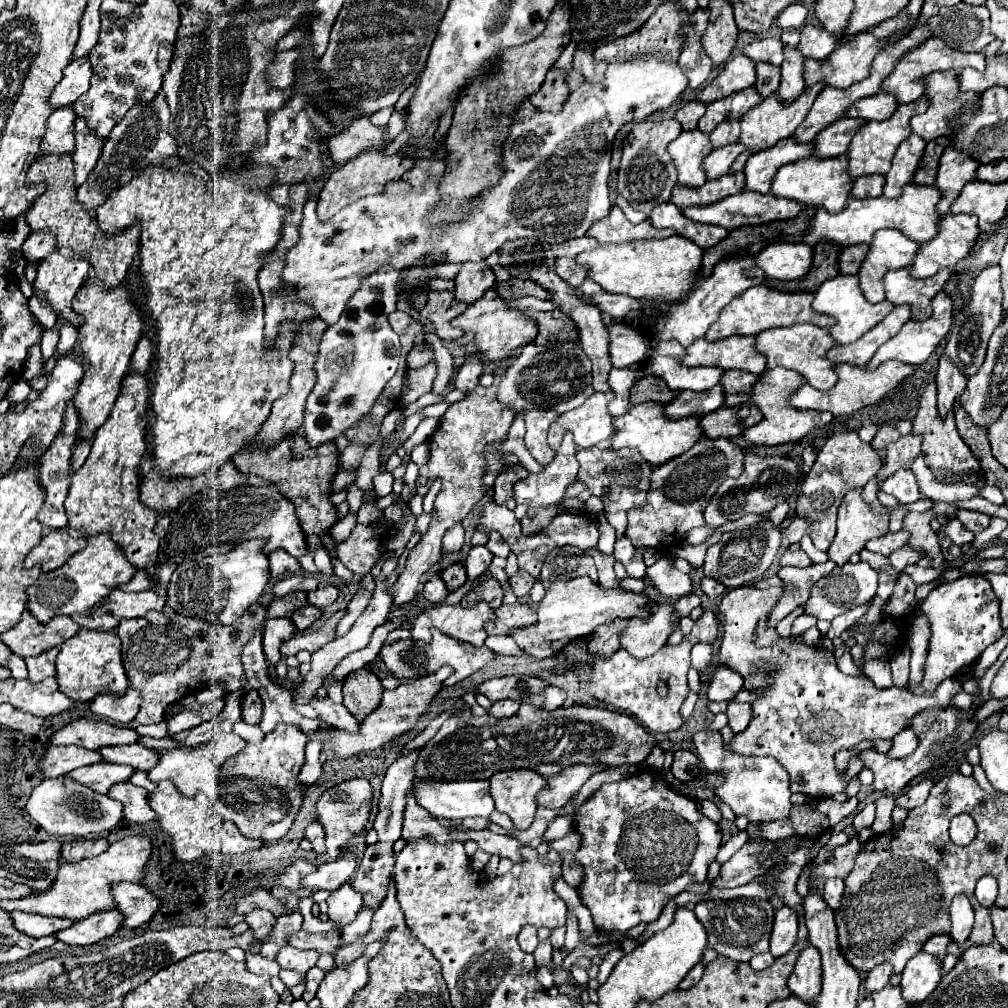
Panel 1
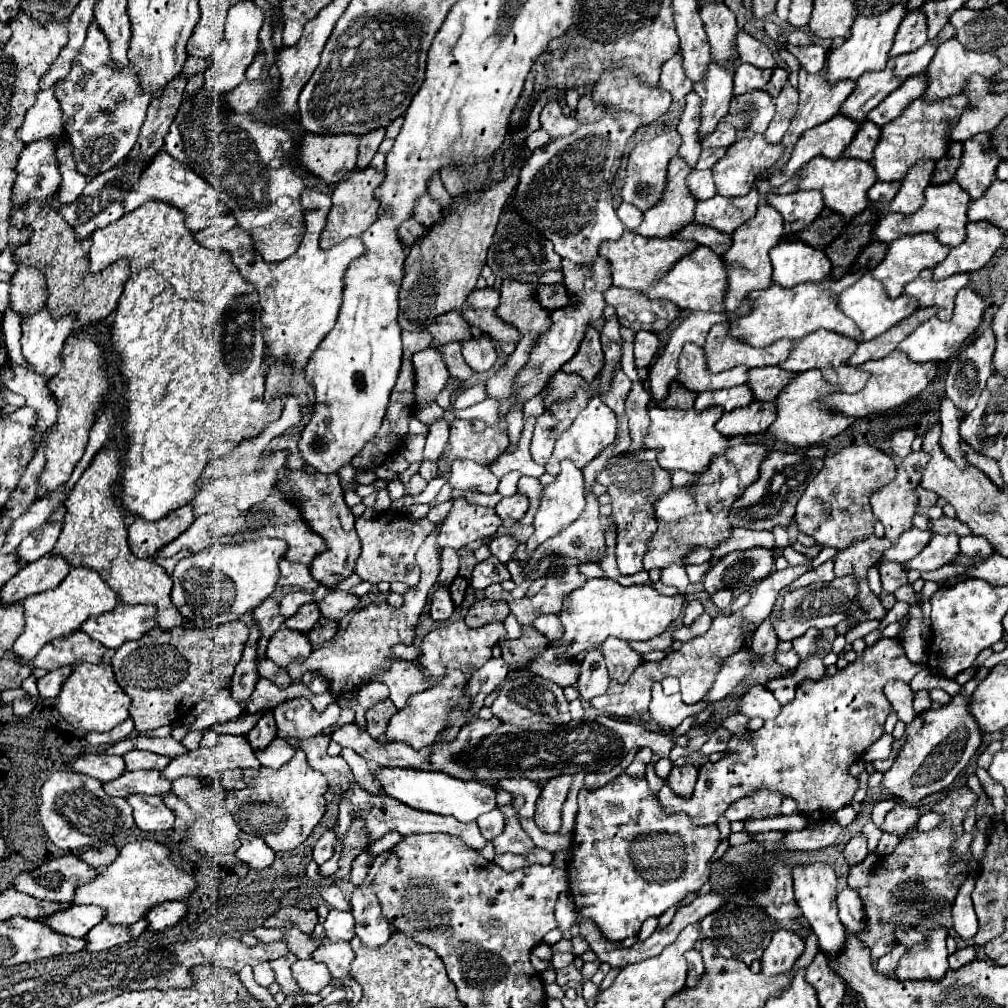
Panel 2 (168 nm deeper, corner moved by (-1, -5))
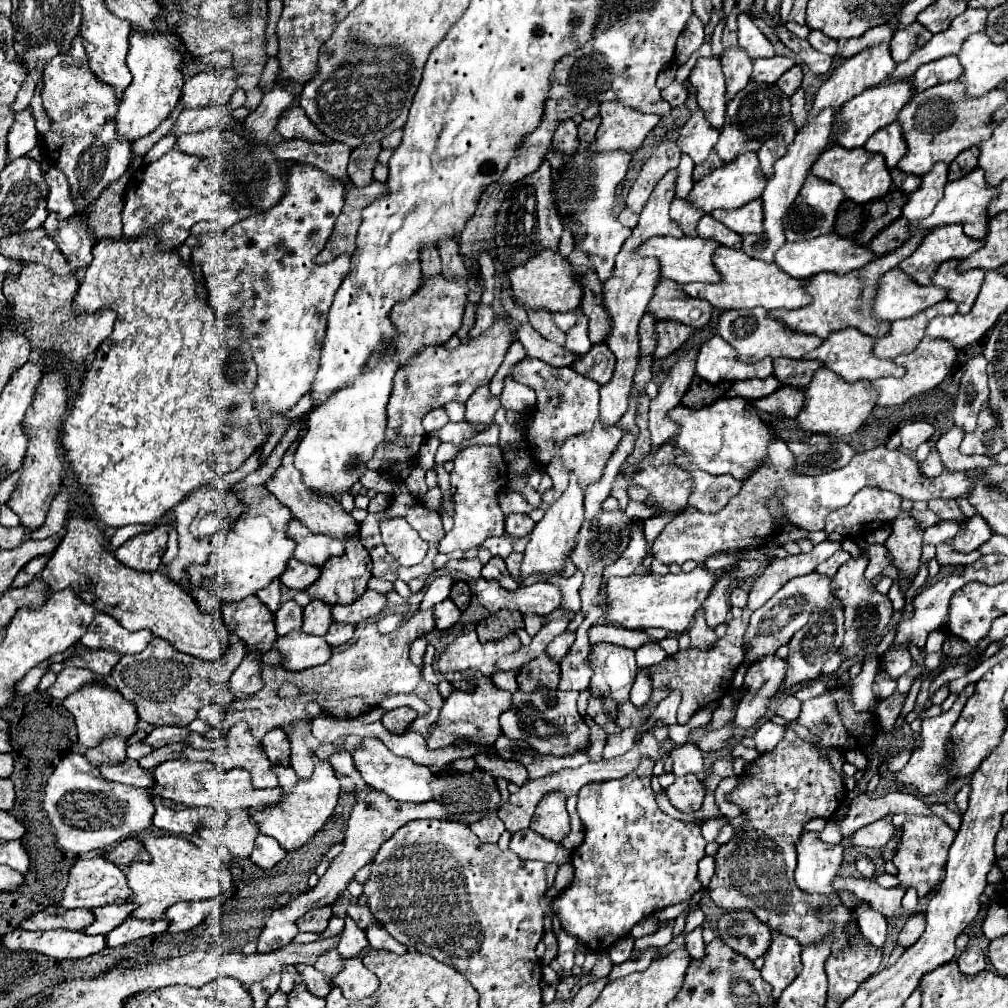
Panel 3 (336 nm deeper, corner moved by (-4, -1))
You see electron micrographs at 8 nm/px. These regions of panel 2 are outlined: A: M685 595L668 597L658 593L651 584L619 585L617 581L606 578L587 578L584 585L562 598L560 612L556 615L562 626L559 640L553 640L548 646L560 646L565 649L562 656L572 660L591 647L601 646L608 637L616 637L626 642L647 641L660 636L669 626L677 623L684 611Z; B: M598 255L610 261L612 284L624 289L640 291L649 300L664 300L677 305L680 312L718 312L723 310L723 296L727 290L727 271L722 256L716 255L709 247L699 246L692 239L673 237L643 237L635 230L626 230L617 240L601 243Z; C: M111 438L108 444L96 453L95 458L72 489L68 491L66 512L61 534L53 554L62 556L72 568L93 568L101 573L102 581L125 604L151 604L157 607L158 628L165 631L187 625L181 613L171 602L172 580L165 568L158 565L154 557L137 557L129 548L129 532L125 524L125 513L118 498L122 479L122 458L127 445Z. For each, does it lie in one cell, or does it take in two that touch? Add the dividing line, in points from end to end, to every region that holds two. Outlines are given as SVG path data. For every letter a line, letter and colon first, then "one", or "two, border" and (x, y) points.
A: one
B: two, border (698, 246), (678, 259), (652, 284), (639, 290)
C: one

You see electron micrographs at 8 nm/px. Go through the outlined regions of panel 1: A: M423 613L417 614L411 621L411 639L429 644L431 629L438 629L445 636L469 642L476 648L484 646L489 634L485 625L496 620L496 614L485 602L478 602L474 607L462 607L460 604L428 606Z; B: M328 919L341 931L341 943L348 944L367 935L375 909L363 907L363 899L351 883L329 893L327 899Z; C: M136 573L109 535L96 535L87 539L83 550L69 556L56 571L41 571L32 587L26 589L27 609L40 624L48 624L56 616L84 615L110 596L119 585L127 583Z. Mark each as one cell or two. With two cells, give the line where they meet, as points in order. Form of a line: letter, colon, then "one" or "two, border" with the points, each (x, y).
A: one
B: two, border (362, 906), (355, 918), (341, 930)
C: one

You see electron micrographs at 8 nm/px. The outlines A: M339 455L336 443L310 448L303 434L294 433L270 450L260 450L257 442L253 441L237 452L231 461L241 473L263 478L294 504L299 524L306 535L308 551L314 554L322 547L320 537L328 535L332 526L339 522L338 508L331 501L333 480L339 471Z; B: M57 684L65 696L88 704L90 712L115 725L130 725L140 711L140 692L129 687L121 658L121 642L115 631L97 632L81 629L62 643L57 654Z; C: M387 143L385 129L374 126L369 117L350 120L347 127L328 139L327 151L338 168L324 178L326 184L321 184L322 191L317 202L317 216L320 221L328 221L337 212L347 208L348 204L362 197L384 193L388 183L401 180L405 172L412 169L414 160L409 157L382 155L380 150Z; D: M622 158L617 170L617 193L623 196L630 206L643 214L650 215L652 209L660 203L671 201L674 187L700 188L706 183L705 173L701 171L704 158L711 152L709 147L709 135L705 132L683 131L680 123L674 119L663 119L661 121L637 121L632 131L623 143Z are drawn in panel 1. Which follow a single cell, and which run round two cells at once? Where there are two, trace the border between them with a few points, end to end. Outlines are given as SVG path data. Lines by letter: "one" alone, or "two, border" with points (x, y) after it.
A: one
B: two, border (129, 687), (123, 695), (117, 698), (105, 692), (100, 693), (87, 703)
C: two, border (379, 150), (377, 148), (369, 148), (338, 166)
D: two, border (682, 130), (666, 149), (676, 170), (676, 185)

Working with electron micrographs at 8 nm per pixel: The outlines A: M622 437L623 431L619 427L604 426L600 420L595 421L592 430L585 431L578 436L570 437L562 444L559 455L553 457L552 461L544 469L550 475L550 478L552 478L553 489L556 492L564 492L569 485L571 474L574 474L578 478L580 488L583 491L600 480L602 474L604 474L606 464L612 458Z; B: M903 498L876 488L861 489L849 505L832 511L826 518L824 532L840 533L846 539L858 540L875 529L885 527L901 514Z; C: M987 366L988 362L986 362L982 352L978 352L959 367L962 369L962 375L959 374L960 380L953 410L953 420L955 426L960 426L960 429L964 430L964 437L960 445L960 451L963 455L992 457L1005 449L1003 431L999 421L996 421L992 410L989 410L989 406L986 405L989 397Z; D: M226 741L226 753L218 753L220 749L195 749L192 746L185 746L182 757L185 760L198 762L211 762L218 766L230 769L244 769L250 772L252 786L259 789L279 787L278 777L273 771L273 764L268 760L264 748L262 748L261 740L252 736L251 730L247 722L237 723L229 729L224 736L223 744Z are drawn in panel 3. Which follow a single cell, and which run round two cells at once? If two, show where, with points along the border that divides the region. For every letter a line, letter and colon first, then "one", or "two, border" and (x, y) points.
A: one
B: one
C: two, border (986, 405), (977, 414), (975, 428), (971, 432), (964, 434)
D: one

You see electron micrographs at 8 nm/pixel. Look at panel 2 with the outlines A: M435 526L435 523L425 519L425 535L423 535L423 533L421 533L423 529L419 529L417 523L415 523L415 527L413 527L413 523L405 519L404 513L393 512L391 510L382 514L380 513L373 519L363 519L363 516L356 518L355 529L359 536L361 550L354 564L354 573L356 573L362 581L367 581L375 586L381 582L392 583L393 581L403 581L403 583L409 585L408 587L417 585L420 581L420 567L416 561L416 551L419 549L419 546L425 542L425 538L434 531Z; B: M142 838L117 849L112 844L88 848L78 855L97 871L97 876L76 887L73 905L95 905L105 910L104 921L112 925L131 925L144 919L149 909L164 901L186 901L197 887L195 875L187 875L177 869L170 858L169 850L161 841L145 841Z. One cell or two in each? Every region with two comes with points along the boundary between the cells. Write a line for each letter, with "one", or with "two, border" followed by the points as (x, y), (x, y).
A: one
B: two, border (118, 849), (118, 854), (111, 862), (97, 871)

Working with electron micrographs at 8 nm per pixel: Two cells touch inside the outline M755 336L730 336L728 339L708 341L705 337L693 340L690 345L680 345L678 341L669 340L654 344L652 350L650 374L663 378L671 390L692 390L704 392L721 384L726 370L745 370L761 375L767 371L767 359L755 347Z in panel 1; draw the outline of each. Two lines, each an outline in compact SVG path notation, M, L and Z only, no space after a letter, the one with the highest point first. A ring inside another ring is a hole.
M735 335L715 341L702 337L686 346L686 355L681 361L686 367L737 369L761 375L767 371L767 359L758 352L755 343L755 336Z
M669 340L654 344L650 374L663 378L671 390L704 392L721 384L724 369L717 367L686 367L682 364L686 346Z

